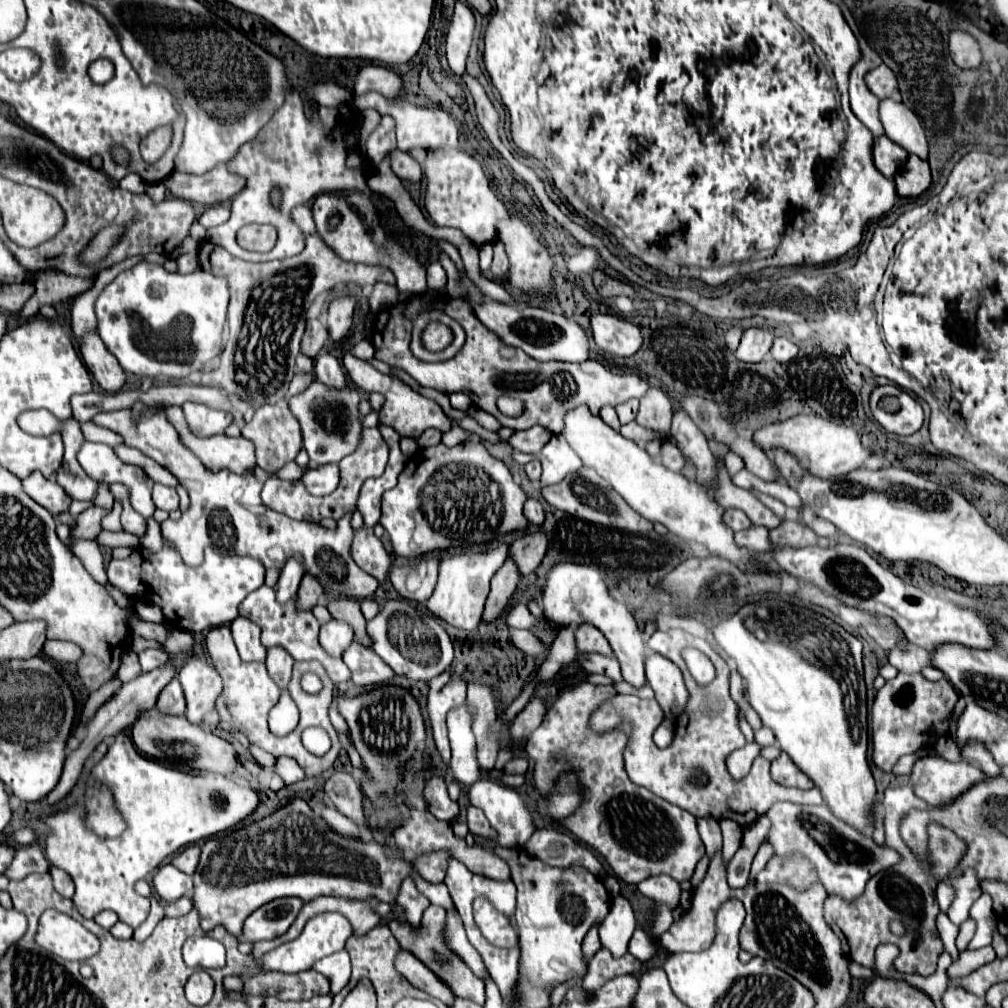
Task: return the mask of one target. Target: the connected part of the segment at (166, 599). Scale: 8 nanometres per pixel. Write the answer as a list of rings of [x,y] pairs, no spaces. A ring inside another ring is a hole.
[[[165,544],[157,554],[139,546],[127,560],[111,560],[107,576],[113,586],[121,588],[133,600],[151,600],[157,604],[171,626],[195,634],[235,620],[237,606],[255,588],[261,588],[265,580],[263,564],[259,564],[255,558],[241,558],[235,554],[225,554],[217,548],[207,548],[205,562],[191,568],[181,560],[179,552],[171,544]]]

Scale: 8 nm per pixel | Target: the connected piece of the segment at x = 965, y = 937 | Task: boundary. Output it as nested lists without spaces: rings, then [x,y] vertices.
[[[968,918],[959,926],[959,934],[957,936],[957,950],[965,950],[969,942],[974,936],[976,930],[976,923],[973,919]]]

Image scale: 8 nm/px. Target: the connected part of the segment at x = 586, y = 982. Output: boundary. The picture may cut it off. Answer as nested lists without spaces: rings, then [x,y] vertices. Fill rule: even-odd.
[[[601,948],[587,966],[587,976],[583,976],[581,988],[585,992],[595,992],[599,990],[607,980],[613,980],[621,974],[639,974],[641,964],[635,960],[635,956],[623,956],[623,958],[613,958],[609,950]]]

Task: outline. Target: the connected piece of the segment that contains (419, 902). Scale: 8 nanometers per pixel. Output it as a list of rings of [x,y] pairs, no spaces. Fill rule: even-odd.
[[[413,876],[407,877],[401,884],[399,898],[395,899],[404,910],[404,919],[411,924],[419,924],[425,908],[428,908],[430,901],[417,890]]]

